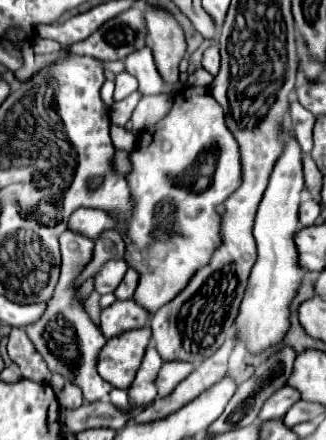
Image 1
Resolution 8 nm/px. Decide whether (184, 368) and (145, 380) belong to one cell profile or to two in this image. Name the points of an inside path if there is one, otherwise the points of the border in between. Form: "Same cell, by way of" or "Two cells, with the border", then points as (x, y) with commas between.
Two cells, with the border (158, 398), (156, 379), (159, 370), (161, 369), (161, 366), (164, 364), (164, 361)

